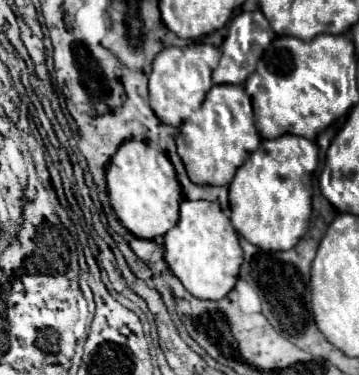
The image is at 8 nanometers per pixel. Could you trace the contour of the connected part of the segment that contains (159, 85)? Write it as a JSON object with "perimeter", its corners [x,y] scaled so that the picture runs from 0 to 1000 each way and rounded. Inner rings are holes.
{"perimeter":[[[532,115],[521,125],[465,125],[432,163],[415,205],[415,280],[426,301],[465,333],[499,339],[565,275],[577,243],[593,232],[588,189],[604,179],[616,136],[577,115]]]}

